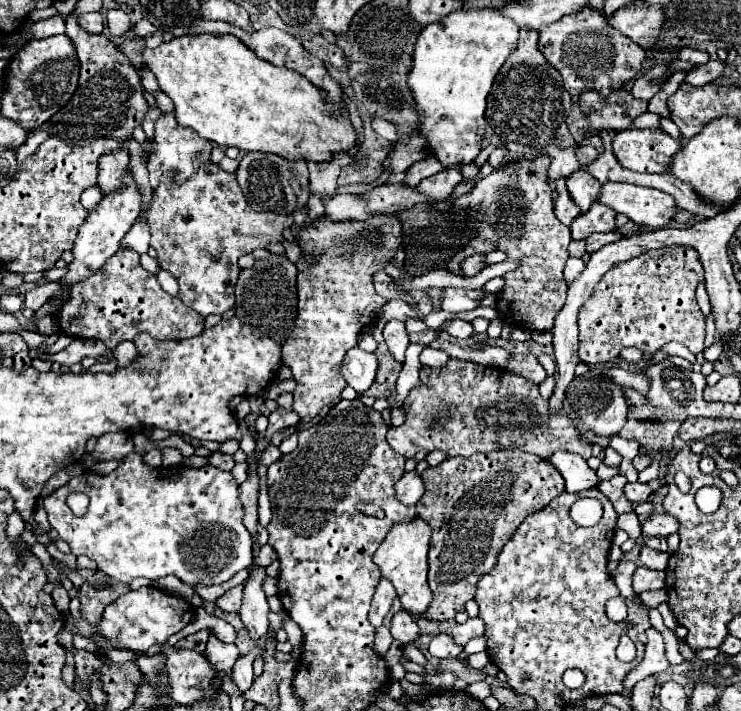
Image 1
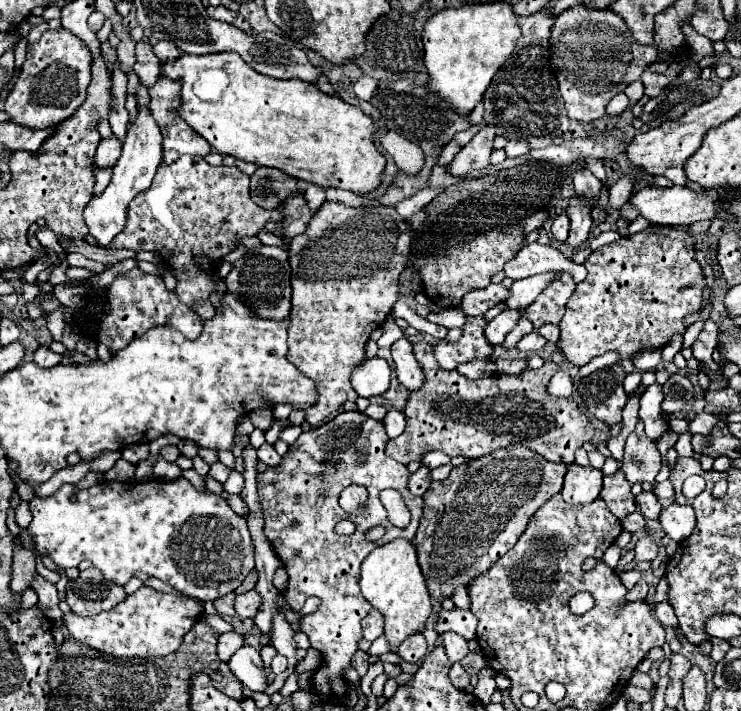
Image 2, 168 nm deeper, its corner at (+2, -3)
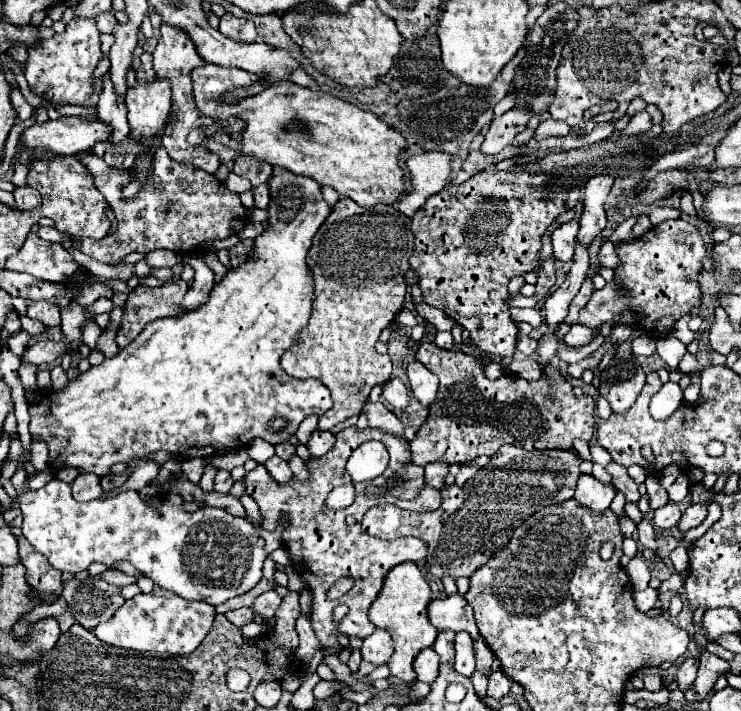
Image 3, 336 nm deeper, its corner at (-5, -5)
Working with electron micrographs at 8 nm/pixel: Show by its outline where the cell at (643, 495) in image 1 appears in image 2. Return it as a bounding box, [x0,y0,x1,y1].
[636,492,662,518]

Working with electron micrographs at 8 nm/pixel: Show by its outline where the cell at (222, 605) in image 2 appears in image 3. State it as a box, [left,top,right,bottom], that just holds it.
[225,608,255,626]

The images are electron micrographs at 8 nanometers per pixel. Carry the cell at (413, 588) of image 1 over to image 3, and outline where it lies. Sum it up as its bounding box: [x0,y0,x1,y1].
[369,562,437,684]

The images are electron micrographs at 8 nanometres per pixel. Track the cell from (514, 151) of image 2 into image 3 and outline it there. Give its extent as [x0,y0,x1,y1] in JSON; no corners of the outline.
[535,118,571,140]

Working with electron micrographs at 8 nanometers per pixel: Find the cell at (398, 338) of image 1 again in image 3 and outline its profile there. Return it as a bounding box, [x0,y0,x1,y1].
[407,360,437,406]

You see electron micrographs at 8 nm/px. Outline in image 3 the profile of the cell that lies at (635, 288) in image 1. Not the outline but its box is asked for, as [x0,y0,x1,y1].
[581,218,705,340]

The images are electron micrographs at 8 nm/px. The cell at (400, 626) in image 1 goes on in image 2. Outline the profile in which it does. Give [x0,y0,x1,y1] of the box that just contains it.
[398,632,426,662]

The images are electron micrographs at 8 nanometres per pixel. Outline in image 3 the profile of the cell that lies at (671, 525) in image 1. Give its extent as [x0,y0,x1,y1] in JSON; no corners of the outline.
[677,502,709,532]

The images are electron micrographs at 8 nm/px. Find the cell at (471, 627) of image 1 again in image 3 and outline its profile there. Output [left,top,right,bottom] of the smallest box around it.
[427,592,479,638]

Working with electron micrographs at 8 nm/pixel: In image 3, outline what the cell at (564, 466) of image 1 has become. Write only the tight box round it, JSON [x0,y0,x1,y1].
[573,474,615,512]

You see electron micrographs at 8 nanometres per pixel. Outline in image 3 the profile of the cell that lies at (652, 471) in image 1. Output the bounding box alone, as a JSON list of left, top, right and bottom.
[645,476,669,510]

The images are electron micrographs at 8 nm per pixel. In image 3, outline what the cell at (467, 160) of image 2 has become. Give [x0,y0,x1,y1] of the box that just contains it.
[481,106,533,154]

